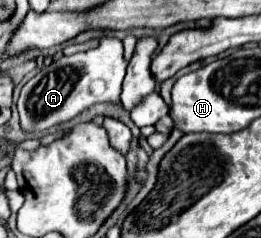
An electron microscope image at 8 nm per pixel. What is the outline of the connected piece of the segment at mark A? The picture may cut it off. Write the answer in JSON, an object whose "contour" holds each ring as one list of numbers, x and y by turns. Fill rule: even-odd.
{"contour":[[103,38,95,50,77,52,73,56,63,56,47,68,41,68,23,88,17,100,21,130,23,132,45,132,51,126,73,120,83,108,95,102,121,104,121,82,125,78,127,62,123,58,123,42,117,38]]}

